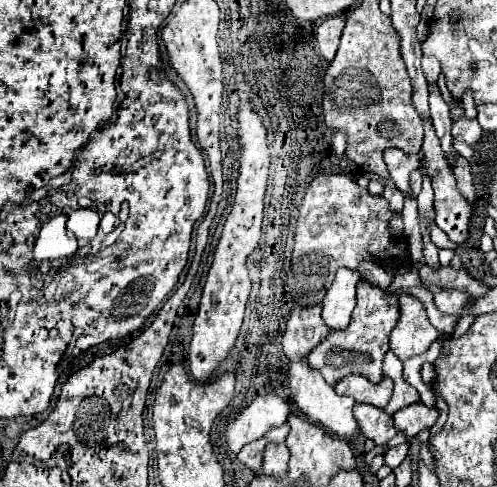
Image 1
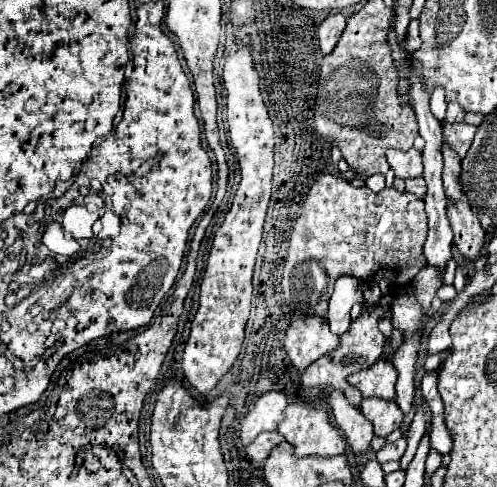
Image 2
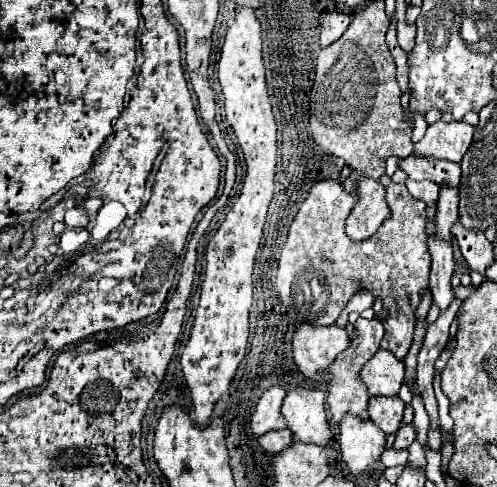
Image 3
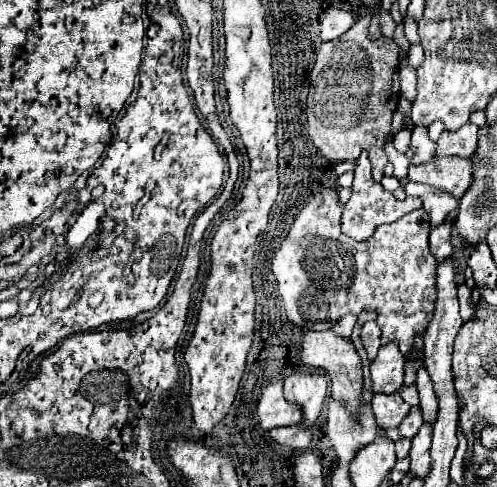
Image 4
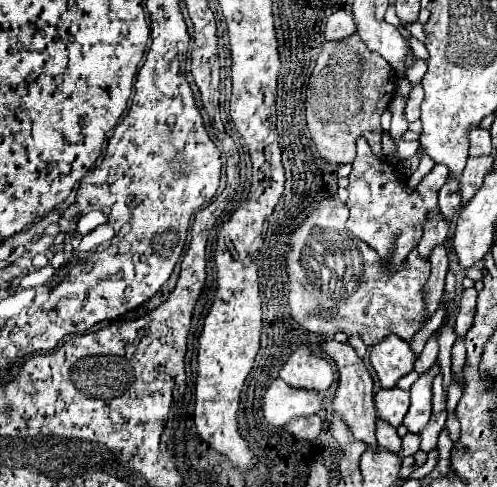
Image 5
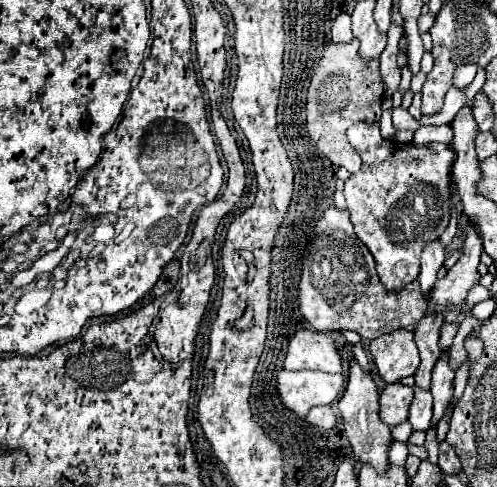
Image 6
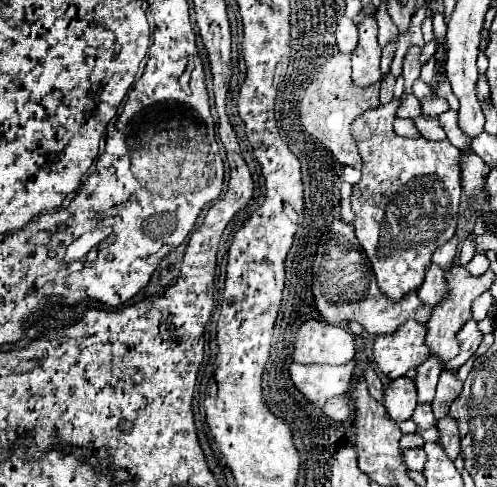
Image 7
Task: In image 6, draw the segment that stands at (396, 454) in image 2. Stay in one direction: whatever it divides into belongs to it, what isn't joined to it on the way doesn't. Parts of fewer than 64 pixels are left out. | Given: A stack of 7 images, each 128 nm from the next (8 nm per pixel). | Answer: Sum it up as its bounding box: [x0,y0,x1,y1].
[408,322,458,430]

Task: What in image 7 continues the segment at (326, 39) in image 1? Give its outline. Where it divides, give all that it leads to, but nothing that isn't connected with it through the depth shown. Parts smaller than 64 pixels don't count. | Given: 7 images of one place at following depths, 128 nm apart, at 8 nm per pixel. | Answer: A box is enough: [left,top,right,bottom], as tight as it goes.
[336,16,358,54]

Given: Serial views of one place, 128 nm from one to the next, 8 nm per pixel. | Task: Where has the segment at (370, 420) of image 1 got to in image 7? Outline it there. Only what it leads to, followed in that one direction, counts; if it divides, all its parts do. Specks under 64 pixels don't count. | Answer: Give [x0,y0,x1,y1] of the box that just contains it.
[384,376,416,422]

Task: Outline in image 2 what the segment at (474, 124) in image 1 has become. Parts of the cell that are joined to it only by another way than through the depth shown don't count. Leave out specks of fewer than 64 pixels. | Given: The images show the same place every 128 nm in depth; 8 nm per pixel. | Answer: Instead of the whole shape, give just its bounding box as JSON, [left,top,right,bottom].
[442,122,476,158]

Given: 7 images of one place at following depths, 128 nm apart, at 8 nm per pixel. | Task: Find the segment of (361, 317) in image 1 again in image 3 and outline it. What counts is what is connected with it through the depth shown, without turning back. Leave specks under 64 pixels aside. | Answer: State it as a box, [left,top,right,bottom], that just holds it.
[326,318,384,424]

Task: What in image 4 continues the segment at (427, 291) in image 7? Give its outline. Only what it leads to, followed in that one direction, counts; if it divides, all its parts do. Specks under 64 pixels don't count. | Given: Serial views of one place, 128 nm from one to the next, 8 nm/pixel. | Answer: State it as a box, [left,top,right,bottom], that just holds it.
[384,135,458,228]

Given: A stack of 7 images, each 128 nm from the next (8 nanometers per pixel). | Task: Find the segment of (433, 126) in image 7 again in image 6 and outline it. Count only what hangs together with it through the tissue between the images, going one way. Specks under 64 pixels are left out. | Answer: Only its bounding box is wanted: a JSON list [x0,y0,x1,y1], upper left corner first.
[392,108,420,130]

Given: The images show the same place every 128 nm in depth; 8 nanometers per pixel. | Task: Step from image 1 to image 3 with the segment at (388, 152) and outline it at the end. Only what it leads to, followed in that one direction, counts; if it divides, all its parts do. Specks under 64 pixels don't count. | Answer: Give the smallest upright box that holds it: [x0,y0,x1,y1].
[400,156,460,188]

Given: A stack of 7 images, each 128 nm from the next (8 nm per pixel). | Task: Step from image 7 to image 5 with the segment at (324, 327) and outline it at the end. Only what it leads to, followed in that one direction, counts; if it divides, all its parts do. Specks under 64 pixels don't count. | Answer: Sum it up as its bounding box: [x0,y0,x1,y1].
[280,344,332,390]

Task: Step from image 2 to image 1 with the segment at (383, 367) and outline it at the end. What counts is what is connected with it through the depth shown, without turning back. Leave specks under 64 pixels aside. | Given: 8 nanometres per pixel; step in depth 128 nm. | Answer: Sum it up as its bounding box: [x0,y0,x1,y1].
[336,376,394,408]

